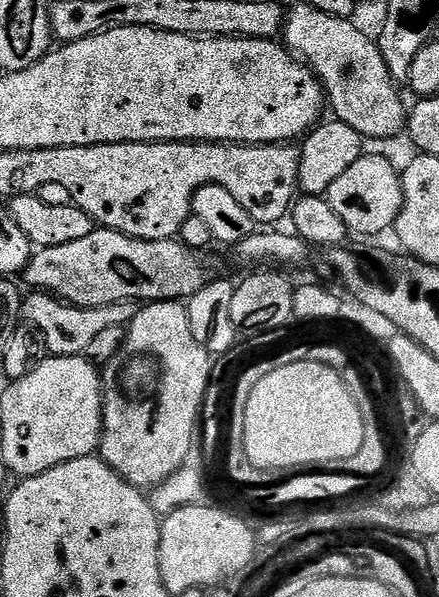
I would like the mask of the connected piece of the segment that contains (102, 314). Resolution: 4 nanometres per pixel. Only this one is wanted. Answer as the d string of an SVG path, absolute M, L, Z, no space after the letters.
M34 291L29 295L31 297L27 301L25 298L21 302L21 316L44 335L47 350L56 357L77 357L85 354L85 349L101 333L106 333L117 325L129 325L139 311L139 306L132 301L123 301L120 305L101 305L95 309L81 309L79 305L67 305L49 293Z

